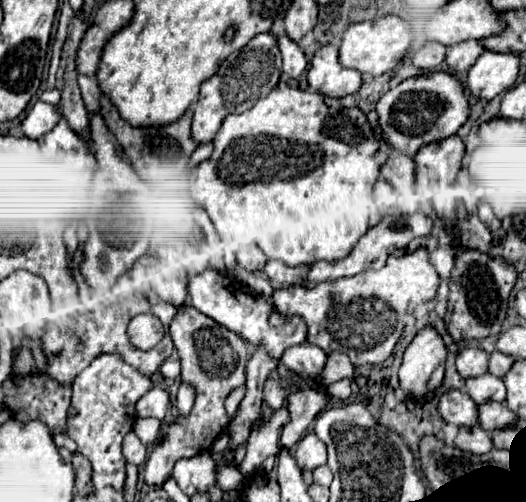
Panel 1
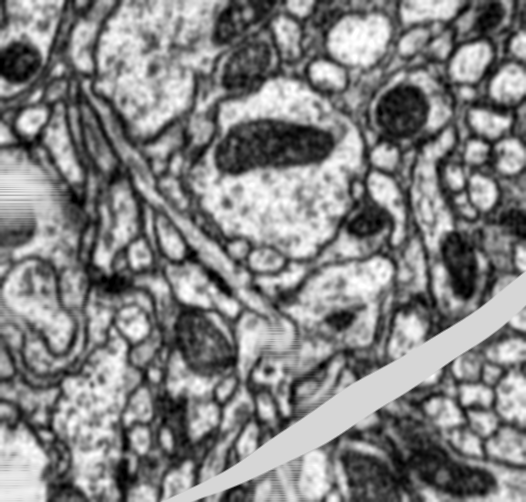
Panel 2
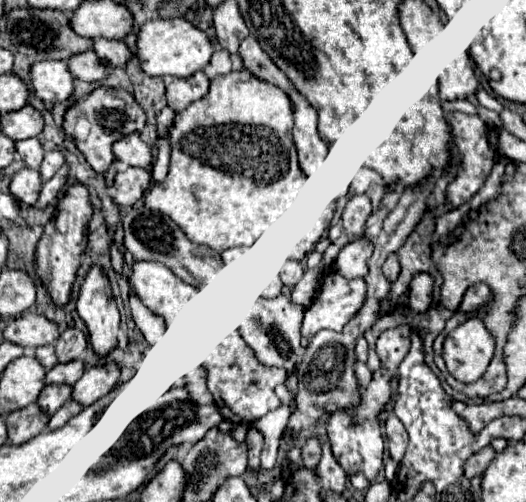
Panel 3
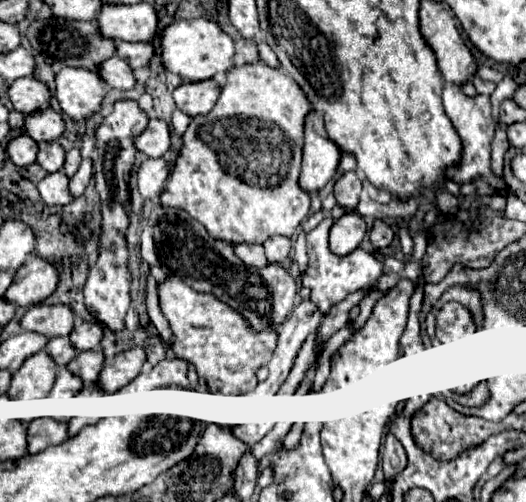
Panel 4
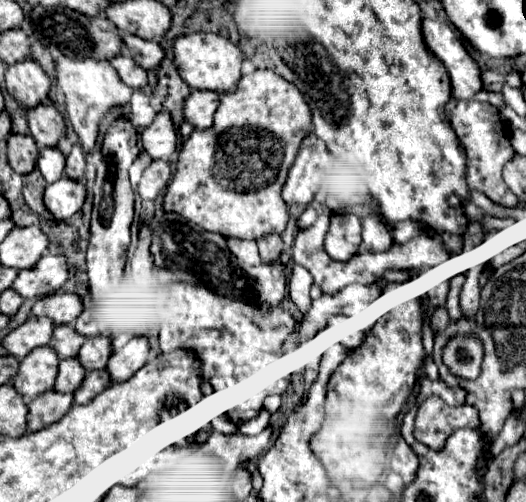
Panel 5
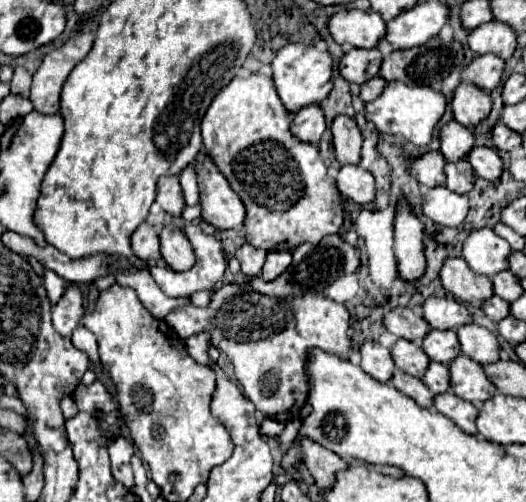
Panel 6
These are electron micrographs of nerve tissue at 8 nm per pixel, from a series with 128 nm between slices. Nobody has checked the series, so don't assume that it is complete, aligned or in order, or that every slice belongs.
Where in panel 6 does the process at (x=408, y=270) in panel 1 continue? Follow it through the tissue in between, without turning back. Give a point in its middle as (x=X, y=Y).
(x=268, y=339)

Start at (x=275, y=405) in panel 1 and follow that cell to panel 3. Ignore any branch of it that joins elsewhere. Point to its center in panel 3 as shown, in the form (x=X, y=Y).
(x=253, y=439)

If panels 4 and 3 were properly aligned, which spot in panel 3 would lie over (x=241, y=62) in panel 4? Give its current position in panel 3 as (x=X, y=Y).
(x=232, y=67)

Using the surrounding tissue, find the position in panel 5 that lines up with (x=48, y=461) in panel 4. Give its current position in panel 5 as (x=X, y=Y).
(x=41, y=443)

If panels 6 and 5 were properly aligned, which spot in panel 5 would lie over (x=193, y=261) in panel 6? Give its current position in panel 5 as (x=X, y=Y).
(x=325, y=249)

